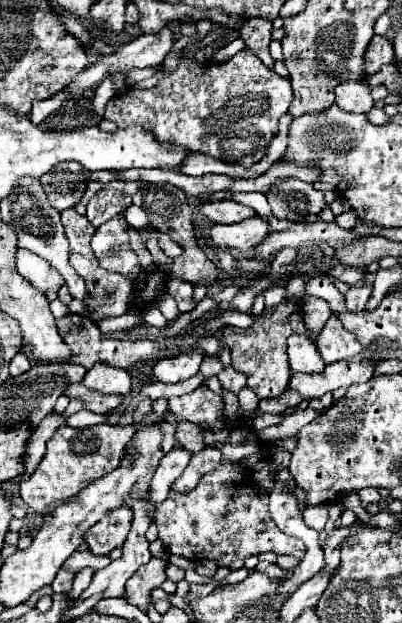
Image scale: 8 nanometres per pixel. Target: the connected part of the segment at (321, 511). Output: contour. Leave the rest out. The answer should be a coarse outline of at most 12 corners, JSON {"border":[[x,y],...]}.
{"border":[[327,505],[305,507],[305,525],[323,531]]}

